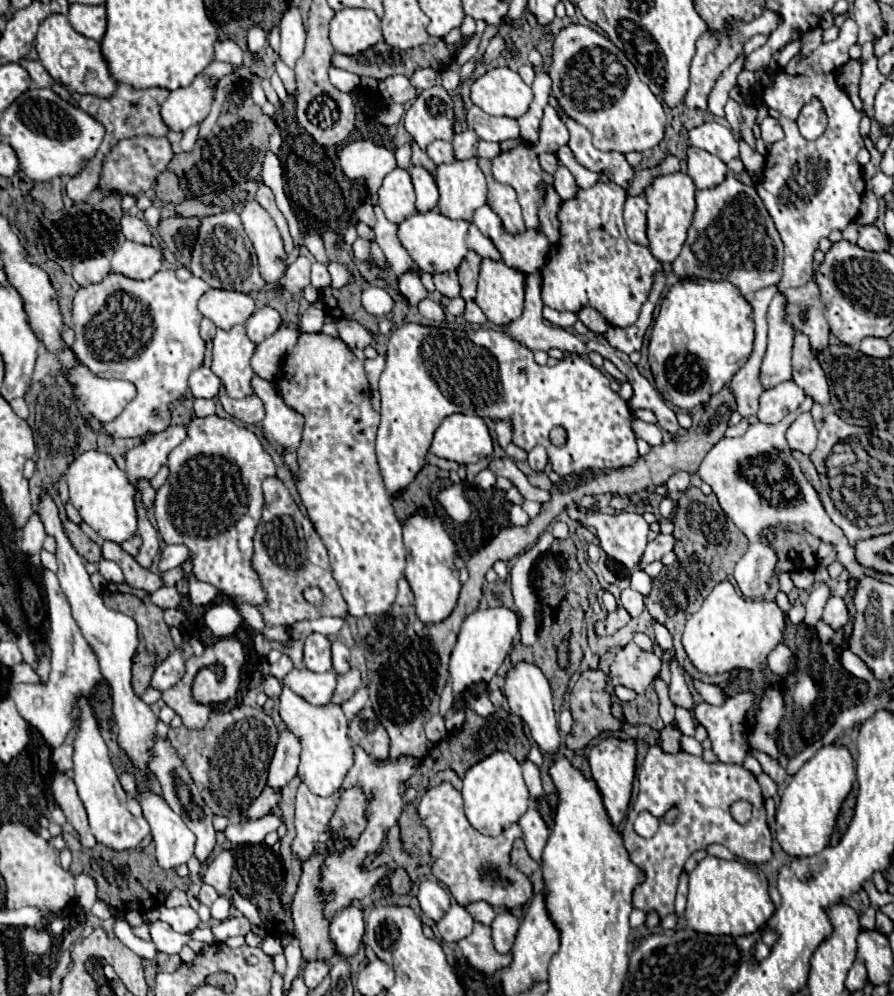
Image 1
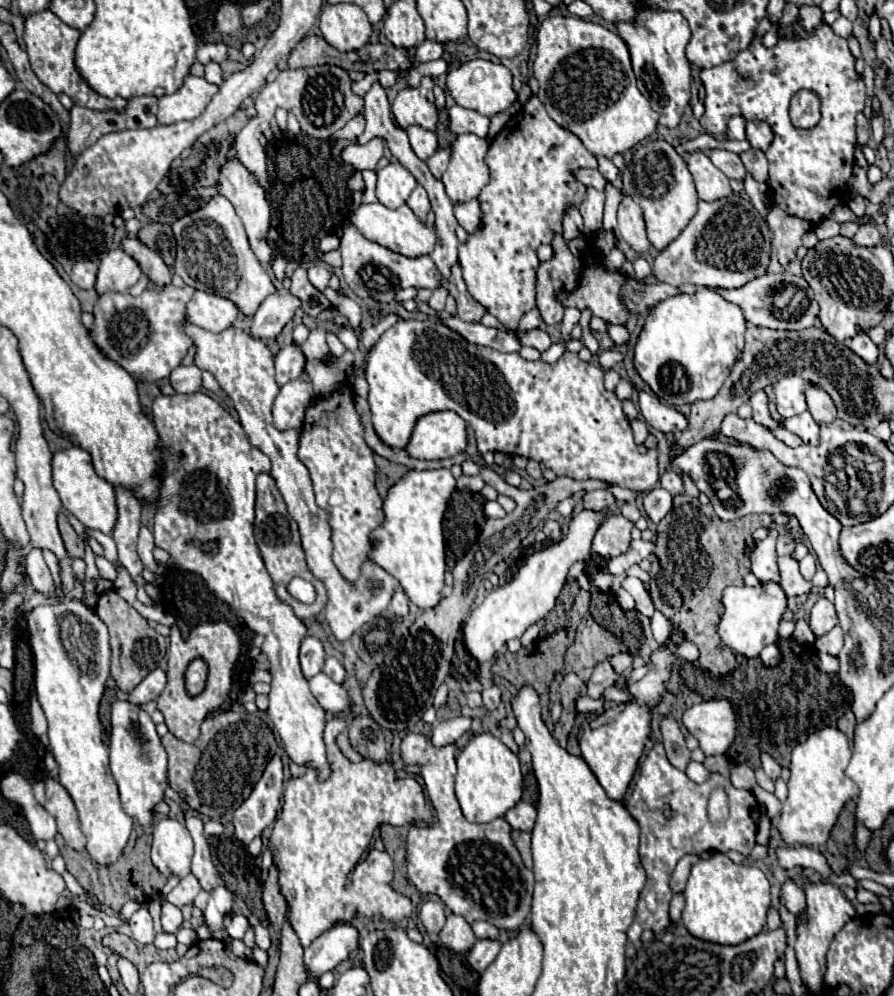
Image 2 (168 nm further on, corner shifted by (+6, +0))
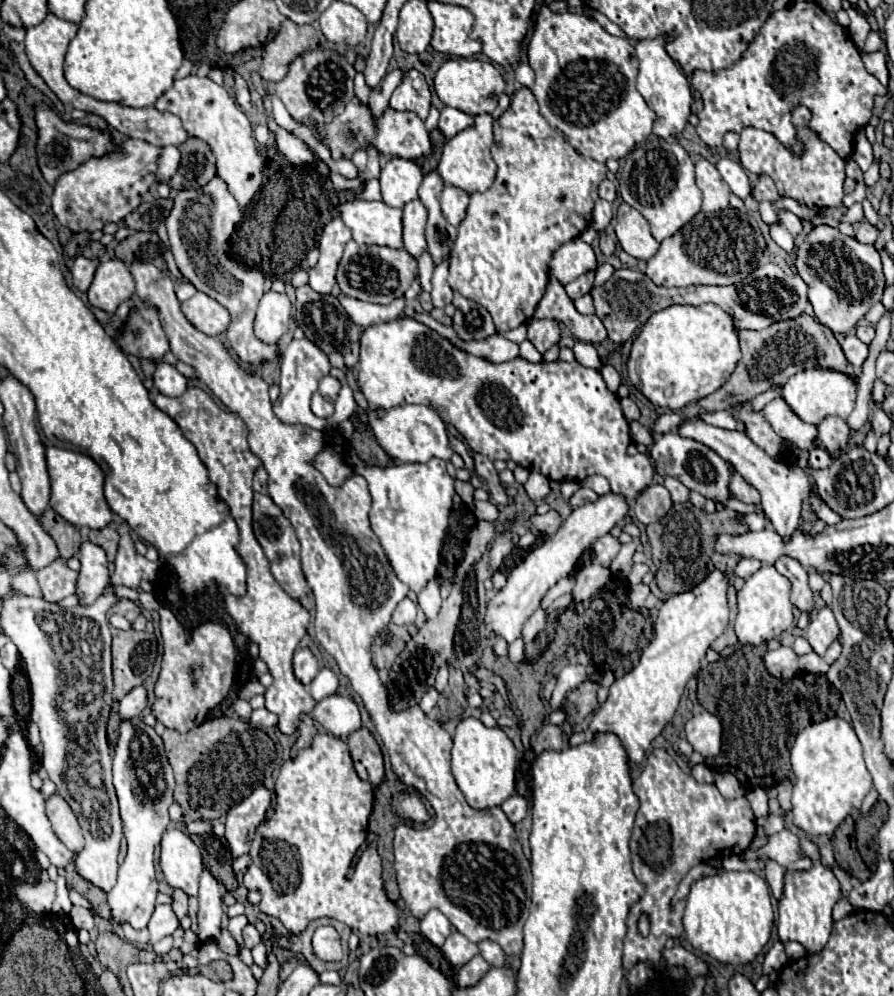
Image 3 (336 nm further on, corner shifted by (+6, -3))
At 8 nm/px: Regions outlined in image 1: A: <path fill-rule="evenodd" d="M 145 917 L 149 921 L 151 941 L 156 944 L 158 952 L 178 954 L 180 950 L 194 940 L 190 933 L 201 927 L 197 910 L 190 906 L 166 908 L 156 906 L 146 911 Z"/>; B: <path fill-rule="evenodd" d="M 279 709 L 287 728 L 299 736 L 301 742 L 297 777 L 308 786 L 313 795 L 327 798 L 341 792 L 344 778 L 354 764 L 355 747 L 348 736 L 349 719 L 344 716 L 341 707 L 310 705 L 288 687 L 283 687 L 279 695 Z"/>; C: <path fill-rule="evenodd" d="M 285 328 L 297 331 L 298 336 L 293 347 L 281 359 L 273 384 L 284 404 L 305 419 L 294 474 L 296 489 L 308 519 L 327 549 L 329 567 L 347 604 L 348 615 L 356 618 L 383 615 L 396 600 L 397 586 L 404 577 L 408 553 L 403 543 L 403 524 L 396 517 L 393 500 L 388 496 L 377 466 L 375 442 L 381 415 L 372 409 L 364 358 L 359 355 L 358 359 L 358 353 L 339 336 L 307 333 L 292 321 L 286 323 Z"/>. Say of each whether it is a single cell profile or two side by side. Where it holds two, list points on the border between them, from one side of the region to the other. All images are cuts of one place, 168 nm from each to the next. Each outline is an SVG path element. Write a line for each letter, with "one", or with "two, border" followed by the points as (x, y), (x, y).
A: two, border (149, 922), (156, 919), (163, 920), (174, 930), (189, 933)
B: one
C: one

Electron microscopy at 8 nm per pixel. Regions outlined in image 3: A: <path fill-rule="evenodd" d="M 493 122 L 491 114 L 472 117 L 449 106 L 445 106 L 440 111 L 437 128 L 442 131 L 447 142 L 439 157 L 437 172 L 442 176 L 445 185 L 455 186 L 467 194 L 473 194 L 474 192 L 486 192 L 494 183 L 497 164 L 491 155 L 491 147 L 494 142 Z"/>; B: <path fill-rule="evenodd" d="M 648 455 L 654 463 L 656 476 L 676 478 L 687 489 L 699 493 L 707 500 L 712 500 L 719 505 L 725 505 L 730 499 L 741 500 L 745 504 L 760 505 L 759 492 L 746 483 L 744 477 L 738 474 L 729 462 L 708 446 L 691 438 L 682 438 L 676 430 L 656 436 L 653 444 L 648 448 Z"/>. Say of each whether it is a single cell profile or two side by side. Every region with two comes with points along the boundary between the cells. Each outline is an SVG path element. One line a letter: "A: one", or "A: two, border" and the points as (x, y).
A: two, border (475, 117), (469, 126), (447, 139)
B: two, border (734, 470), (730, 477), (729, 490), (735, 498)

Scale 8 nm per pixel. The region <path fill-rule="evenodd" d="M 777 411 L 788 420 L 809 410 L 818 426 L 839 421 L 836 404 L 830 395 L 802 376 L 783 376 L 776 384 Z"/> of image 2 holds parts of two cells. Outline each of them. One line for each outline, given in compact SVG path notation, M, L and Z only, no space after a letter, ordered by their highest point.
M790 374L783 376L776 384L777 411L781 417L788 420L790 417L800 415L808 410L806 391L812 388L814 383L802 378L802 376Z
M820 386L809 388L805 397L810 415L818 426L839 421L836 404Z

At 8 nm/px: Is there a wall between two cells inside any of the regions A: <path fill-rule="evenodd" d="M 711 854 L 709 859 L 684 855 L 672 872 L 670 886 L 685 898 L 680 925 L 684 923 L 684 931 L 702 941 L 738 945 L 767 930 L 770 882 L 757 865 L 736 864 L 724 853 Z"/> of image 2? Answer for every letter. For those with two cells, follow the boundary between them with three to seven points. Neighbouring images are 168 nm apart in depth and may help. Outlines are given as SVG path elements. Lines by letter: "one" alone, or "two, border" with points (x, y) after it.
A: two, border (700, 859), (689, 870), (683, 892)

